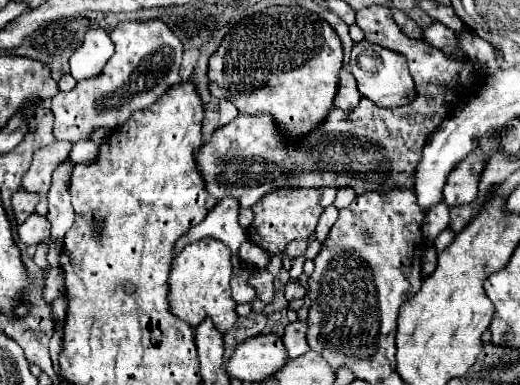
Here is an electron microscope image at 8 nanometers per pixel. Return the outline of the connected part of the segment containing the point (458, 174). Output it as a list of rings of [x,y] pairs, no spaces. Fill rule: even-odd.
[[[477,147],[471,155],[467,155],[465,161],[461,161],[455,171],[451,171],[447,185],[443,189],[443,203],[447,207],[455,207],[455,205],[469,205],[477,199],[477,183],[479,179],[475,179],[475,171],[479,171],[479,167],[485,169],[487,159],[483,155],[483,151]]]

